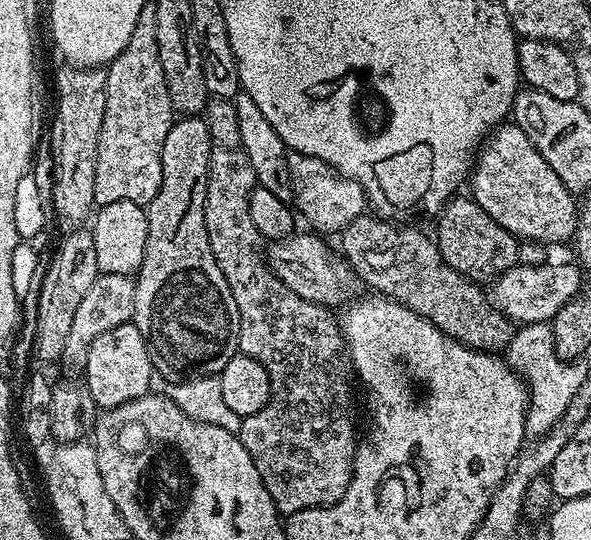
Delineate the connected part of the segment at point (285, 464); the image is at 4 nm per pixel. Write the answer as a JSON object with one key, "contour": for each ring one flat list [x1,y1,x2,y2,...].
{"contour":[[211,98,204,110,204,120,208,127,208,139,210,140,210,162,208,163,208,179,206,180,206,194,204,195,204,227,208,227,208,243,212,247,212,255,216,255,216,263,220,267,220,271,224,271,224,279,228,279,228,287,232,287,232,299,236,299,236,311,240,311,240,331,238,332,238,351,243,357,251,357,256,359,256,363,260,363,264,367,264,371,268,371,268,379,270,380,270,398,268,403,264,403,264,407,260,411,256,411,256,415,248,415,242,418,242,425,238,428,237,435,240,443,244,443,244,451,248,451,248,455,252,455,252,463,256,463,256,471,260,471,260,479,264,483,264,487,268,487,268,495,272,495,272,503,278,508,279,514,289,515,291,513,302,513,306,509,323,509,326,505,335,505,335,503,342,498,344,491,348,491,350,480,354,478,354,451,356,448,356,436,354,437,354,385,350,382,352,378,352,362,348,356,346,348,346,338,342,335,342,326,336,320,329,308,316,305,312,301,305,301,300,299,300,295,296,295,296,291,292,291,288,287,284,287,284,283,280,280,271,270,270,266,264,256,263,250,258,250,260,238,256,231,256,223,252,223,252,215,248,211,248,199,252,195,252,191,258,185,256,175,252,171,252,162,248,159,248,151,246,144,240,139,240,119,236,119,236,111,233,104,227,98]]}

